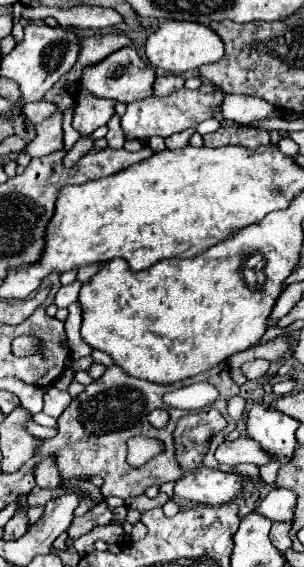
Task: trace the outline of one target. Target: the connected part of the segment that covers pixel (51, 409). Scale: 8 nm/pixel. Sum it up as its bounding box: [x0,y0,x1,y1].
[44,387,72,419]

